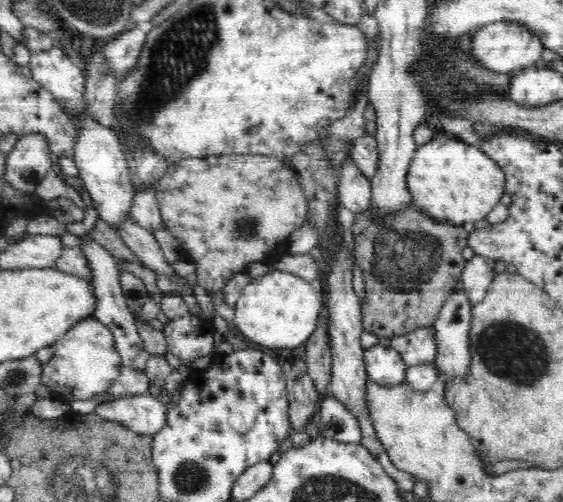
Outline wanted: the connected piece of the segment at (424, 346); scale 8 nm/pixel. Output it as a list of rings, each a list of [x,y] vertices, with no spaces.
[[[432,327],[418,328],[390,340],[390,348],[398,351],[408,367],[433,363],[437,355],[437,340],[435,340],[435,330]]]

